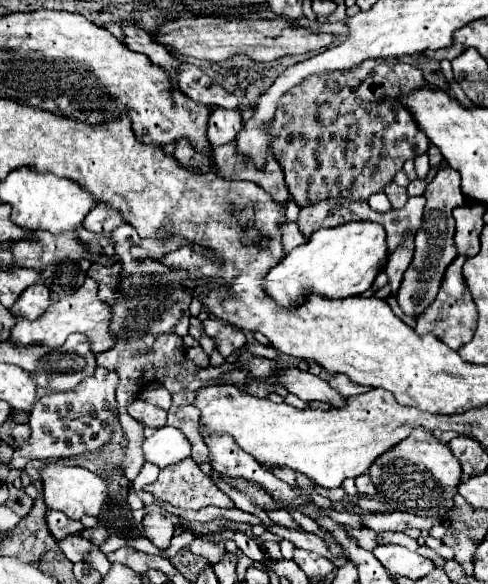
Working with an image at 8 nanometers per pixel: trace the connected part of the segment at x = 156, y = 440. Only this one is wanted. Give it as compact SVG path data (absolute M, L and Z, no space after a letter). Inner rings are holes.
M162 427L156 429L154 435L144 439L142 453L144 453L144 461L164 469L190 455L190 441L178 429Z

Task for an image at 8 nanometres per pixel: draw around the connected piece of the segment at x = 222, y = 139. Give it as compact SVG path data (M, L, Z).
M218 107L212 111L210 121L208 121L208 141L212 147L226 145L236 139L240 129L242 129L240 113Z

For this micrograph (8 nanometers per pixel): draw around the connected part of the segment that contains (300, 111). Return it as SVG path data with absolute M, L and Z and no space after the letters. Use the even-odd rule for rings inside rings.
M376 59L364 61L352 71L332 71L316 77L308 77L304 83L294 87L288 95L282 97L276 117L272 153L282 165L286 175L286 185L292 193L292 199L304 207L328 197L348 197L352 201L368 201L372 193L384 189L386 183L402 169L408 159L416 159L426 153L428 137L420 131L412 119L408 107L402 103L402 95L408 95L418 89L428 89L428 81L422 71L414 65L408 65L400 59Z

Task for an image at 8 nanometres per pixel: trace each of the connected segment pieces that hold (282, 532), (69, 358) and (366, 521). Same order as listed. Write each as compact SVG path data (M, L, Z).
M274 525L274 527L268 527L270 533L274 535L280 535L282 539L290 539L298 549L308 549L308 551L314 551L322 557L326 557L328 561L332 561L336 567L342 567L342 563L346 563L346 557L344 555L334 555L332 549L326 545L326 541L314 533L304 533L304 531L294 531L294 529L288 529L288 527L282 527L282 525Z
M74 333L66 339L62 347L50 351L50 355L40 357L34 371L38 387L68 391L78 385L84 377L92 375L96 369L96 357L84 335Z
M402 511L362 515L362 525L370 527L374 531L404 531L408 527L416 527L420 531L428 531L428 529L432 529L438 523L440 523L440 519L424 519L424 517L408 515L408 513L402 513Z

